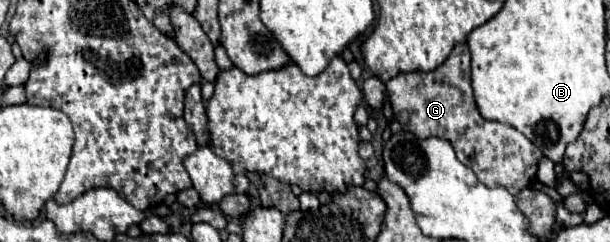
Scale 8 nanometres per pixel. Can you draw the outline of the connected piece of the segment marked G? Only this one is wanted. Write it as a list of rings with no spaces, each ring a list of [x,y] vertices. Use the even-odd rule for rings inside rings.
[[[457,43],[453,47],[451,55],[445,59],[445,63],[441,63],[437,69],[433,69],[429,73],[399,73],[397,77],[393,77],[387,83],[393,115],[401,123],[403,131],[409,131],[417,137],[431,137],[431,135],[433,137],[449,137],[449,141],[453,141],[453,149],[455,149],[459,161],[469,165],[483,185],[489,185],[489,187],[501,185],[511,195],[517,195],[521,189],[525,189],[533,183],[533,179],[537,175],[537,161],[543,157],[543,153],[523,133],[519,133],[511,125],[497,123],[497,121],[485,121],[479,115],[475,99],[471,95],[473,89],[471,89],[469,63],[471,63],[471,55],[469,55],[467,43]]]

